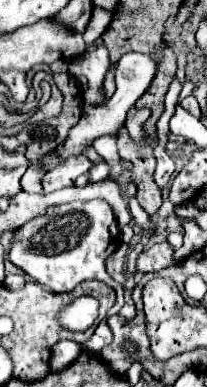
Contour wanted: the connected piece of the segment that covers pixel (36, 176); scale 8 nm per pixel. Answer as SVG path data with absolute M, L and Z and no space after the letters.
M35 164L29 166L29 170L23 174L21 178L21 188L25 192L33 192L33 194L43 194L43 176L47 174L47 170L37 170Z

